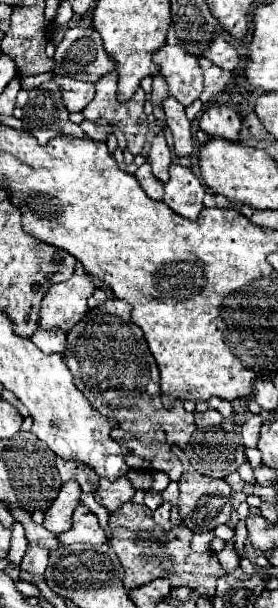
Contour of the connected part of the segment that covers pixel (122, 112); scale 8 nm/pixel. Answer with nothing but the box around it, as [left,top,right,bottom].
[82,71,148,155]

